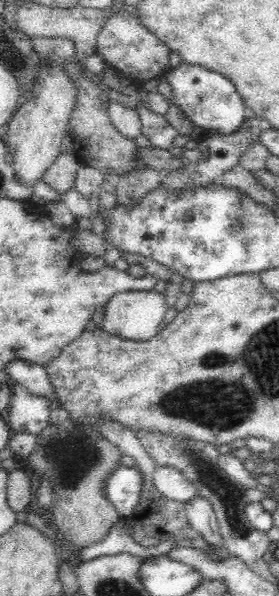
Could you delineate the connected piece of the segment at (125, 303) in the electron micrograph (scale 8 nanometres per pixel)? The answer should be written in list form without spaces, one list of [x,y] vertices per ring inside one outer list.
[[[154,290],[120,292],[114,294],[112,300],[104,306],[104,318],[100,322],[99,329],[127,340],[146,341],[158,334],[161,327],[164,326],[167,309],[163,294]]]

